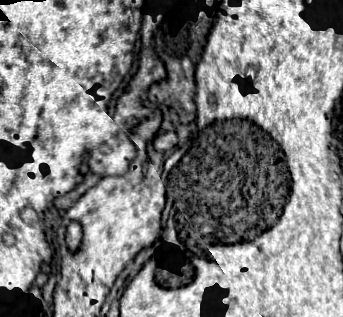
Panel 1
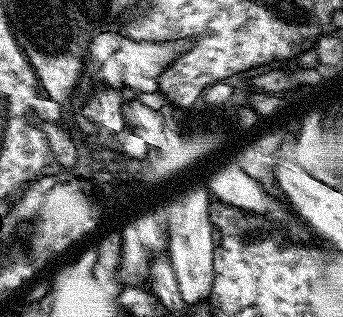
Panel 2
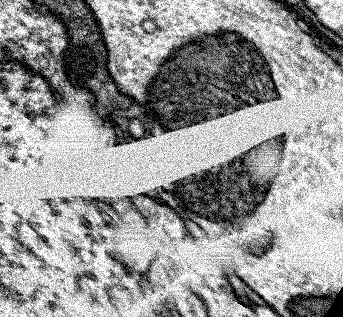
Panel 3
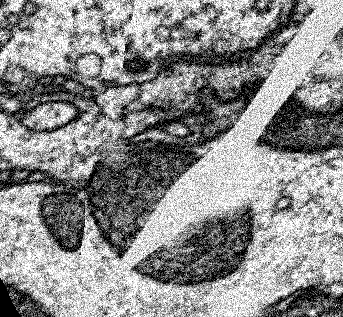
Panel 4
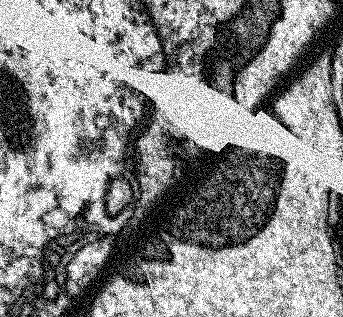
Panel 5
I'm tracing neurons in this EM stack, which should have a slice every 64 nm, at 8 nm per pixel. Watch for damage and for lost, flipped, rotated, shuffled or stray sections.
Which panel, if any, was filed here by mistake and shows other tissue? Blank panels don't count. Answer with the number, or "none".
2

